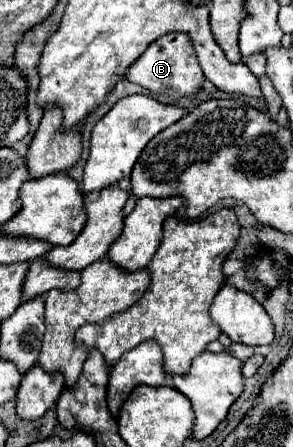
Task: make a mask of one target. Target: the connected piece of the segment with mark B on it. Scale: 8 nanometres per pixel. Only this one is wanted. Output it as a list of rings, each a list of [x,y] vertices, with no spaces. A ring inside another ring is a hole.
[[[179,32],[165,34],[163,38],[155,40],[143,52],[143,56],[125,72],[125,78],[155,94],[163,94],[163,96],[171,96],[171,98],[195,94],[197,90],[201,90],[201,84],[205,80],[203,70],[197,64],[197,56],[191,46],[191,40],[187,38],[187,34],[179,34]]]

